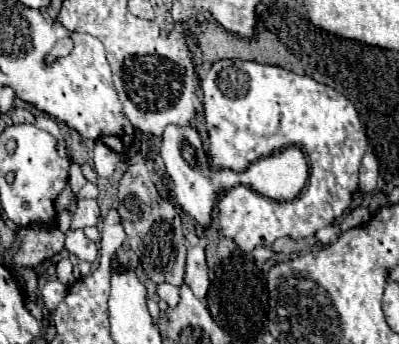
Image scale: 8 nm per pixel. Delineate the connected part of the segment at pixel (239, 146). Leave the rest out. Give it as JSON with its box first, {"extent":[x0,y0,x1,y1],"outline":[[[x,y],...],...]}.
{"extent":[201,60,367,254],"outline":[[[219,60],[215,62],[207,74],[201,76],[201,92],[203,92],[203,110],[205,110],[205,128],[209,132],[209,160],[215,170],[235,170],[243,172],[249,164],[259,158],[277,154],[277,150],[285,150],[289,146],[299,146],[309,162],[309,179],[307,186],[301,190],[301,196],[295,200],[277,202],[261,196],[259,192],[237,184],[227,192],[221,192],[217,200],[217,224],[219,234],[231,238],[243,254],[249,254],[257,246],[271,248],[277,238],[289,236],[293,240],[315,236],[317,230],[333,224],[343,212],[349,208],[353,200],[353,192],[359,188],[359,168],[361,158],[367,152],[367,136],[365,126],[357,116],[355,106],[337,90],[315,82],[309,76],[297,76],[291,70],[257,64],[257,62],[241,62],[241,60]]]}

